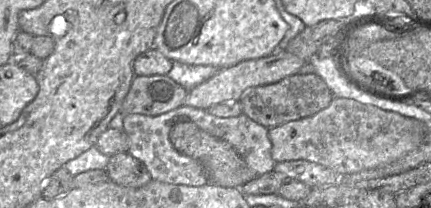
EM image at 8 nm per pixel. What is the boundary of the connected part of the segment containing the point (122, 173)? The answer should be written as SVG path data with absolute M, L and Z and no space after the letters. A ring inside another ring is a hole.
M129 152L110 156L106 171L111 181L129 188L142 187L153 179L146 166Z

